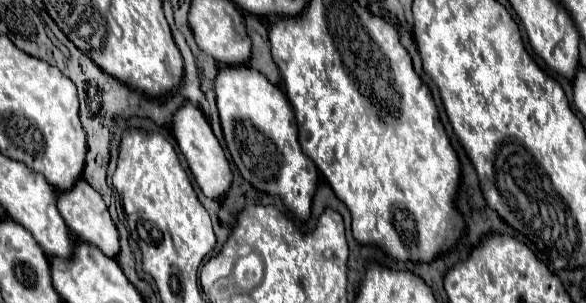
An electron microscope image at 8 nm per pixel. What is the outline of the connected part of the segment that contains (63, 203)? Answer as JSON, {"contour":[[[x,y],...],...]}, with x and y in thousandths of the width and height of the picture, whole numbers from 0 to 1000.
{"contour":[[[137,591],[119,630],[99,644],[99,696],[109,716],[119,762],[130,782],[137,782],[143,802],[164,809],[181,848],[198,848],[205,835],[205,776],[201,776],[201,756],[184,703],[184,683],[174,663],[171,637],[160,630],[143,591]]]}

